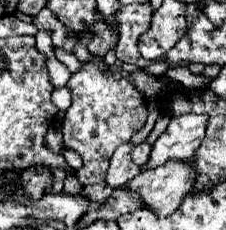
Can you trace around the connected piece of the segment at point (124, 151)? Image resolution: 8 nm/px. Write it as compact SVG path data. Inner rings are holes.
M123 143L119 149L115 149L113 157L111 157L111 163L109 163L109 169L107 169L107 177L105 177L105 183L113 189L125 185L127 181L131 181L141 169L133 165L131 161L131 145L129 143Z

